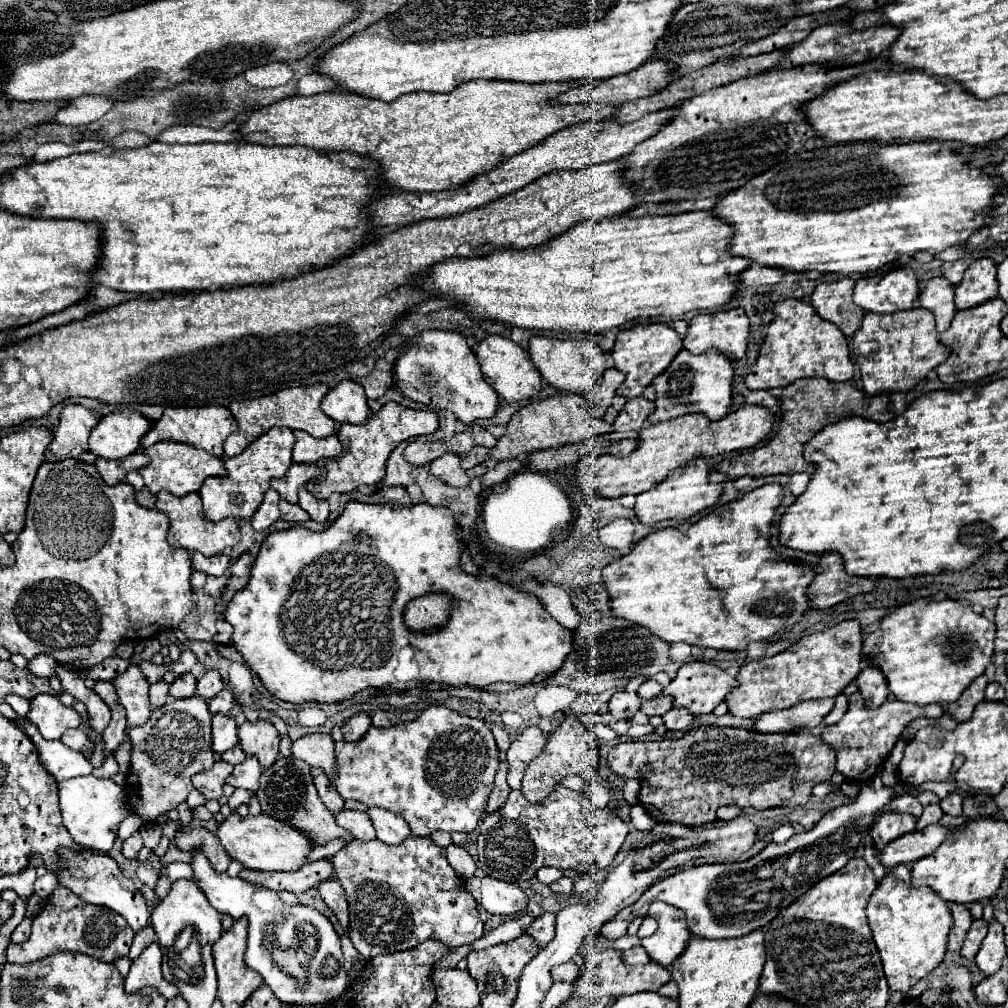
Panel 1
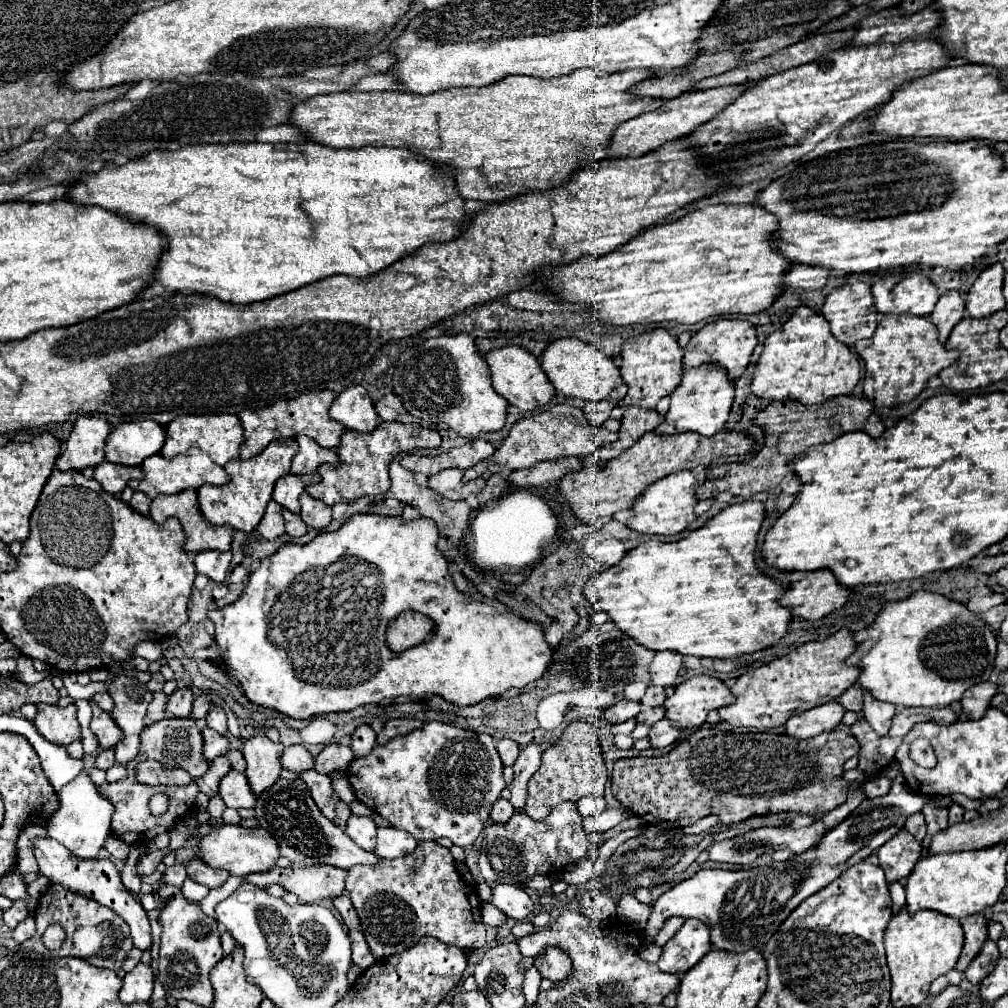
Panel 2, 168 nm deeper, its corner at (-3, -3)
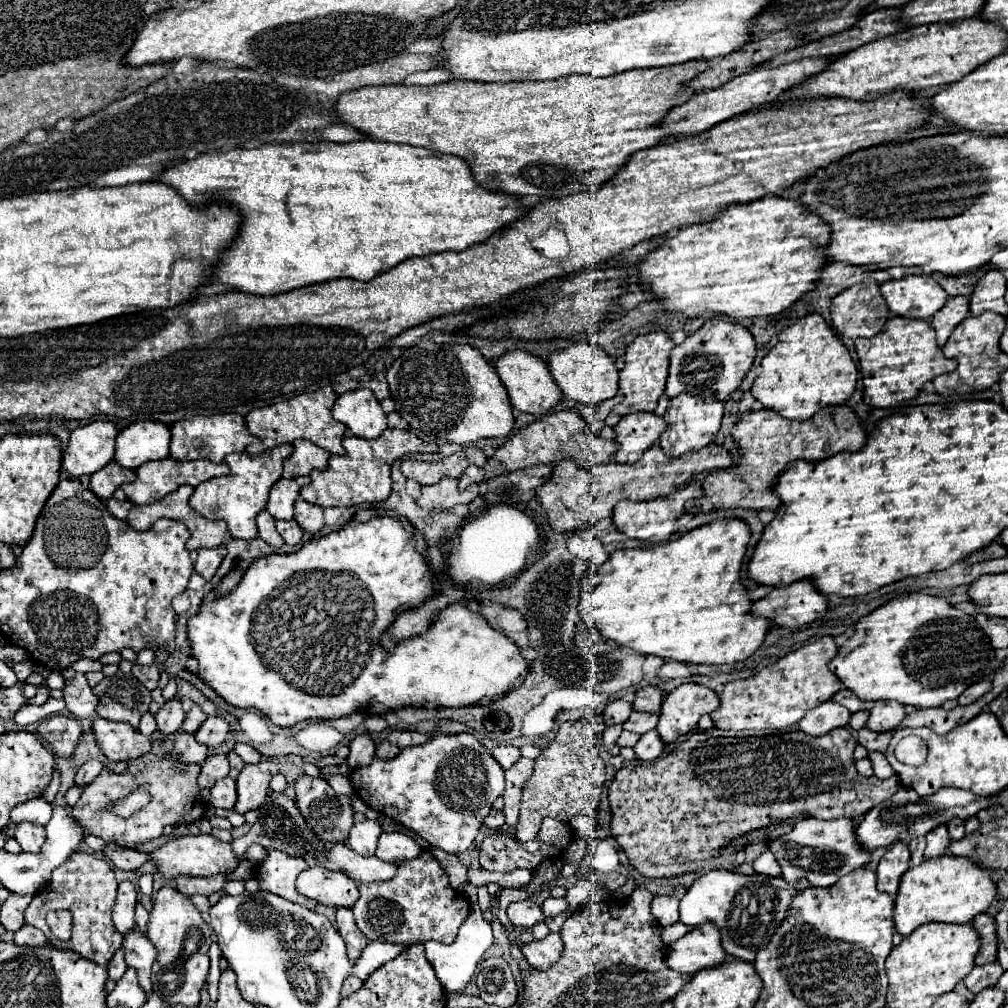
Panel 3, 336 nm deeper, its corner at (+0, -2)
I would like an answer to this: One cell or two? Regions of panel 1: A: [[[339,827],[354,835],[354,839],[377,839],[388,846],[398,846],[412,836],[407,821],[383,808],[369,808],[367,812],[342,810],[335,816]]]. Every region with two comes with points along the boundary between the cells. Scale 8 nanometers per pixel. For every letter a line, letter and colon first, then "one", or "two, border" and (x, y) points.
A: two, border (366, 812), (372, 825), (376, 838)

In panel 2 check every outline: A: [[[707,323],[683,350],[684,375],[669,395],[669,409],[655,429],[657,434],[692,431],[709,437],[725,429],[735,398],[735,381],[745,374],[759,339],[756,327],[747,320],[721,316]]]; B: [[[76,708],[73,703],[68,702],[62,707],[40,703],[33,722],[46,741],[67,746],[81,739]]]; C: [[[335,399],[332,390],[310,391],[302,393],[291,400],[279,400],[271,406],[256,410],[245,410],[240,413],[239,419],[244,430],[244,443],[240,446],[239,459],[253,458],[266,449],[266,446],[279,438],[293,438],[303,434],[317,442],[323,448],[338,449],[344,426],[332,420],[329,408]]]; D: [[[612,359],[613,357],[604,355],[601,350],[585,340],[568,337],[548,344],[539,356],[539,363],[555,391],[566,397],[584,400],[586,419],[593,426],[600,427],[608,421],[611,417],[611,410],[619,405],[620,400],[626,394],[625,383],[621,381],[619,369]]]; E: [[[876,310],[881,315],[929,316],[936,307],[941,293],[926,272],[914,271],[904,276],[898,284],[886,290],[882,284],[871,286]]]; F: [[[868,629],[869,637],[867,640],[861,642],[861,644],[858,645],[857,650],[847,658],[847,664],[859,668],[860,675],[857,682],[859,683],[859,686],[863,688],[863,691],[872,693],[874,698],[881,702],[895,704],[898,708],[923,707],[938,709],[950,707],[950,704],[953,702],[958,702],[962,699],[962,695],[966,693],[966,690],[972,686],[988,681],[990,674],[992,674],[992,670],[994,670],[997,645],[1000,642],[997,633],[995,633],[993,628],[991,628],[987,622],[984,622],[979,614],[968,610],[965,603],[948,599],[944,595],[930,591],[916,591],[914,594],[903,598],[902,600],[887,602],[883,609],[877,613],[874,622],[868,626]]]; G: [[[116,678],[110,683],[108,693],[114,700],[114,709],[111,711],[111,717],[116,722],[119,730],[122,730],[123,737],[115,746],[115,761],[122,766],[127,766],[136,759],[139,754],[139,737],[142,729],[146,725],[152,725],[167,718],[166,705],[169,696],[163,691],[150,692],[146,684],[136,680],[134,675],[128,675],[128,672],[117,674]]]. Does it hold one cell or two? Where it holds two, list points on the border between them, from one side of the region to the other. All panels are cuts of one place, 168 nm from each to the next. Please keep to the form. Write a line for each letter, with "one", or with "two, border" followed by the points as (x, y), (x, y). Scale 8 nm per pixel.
A: two, border (684, 369), (710, 362), (718, 364), (734, 381)
B: one
C: one
D: two, border (621, 382), (606, 397), (595, 401), (585, 401)
E: one
F: one
G: two, border (153, 693), (152, 699), (147, 705), (144, 718), (147, 724)

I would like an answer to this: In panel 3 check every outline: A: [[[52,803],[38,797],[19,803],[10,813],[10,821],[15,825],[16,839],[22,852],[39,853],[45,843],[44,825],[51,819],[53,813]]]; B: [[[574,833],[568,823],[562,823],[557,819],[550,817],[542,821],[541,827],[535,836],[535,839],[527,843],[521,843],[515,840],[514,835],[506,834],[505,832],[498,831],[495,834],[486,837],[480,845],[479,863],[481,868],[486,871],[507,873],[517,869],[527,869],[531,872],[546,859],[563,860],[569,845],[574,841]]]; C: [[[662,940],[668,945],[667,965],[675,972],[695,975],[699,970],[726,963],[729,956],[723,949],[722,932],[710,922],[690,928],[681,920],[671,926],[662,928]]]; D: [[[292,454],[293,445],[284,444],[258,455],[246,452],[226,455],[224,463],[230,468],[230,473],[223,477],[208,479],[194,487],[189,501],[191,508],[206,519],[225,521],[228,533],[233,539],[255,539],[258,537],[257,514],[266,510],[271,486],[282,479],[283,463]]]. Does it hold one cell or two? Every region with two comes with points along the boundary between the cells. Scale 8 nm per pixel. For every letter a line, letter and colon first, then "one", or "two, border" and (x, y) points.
A: two, border (16, 823), (26, 820), (43, 826)
B: one
C: two, border (692, 930), (681, 935), (668, 946)
D: one

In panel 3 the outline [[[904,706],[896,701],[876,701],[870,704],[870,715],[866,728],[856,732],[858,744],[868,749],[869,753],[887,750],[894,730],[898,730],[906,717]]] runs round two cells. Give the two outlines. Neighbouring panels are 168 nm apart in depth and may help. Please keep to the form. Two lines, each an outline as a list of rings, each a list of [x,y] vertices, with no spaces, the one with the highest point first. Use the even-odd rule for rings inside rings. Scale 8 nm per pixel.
[[[876,701],[870,704],[870,715],[866,728],[874,733],[886,733],[887,731],[898,730],[906,717],[904,706],[896,701]]]
[[[864,728],[856,732],[858,744],[862,745],[863,748],[868,749],[869,753],[873,751],[884,753],[884,751],[887,750],[888,743],[893,735],[894,730],[887,731],[886,733],[874,733],[874,731]]]

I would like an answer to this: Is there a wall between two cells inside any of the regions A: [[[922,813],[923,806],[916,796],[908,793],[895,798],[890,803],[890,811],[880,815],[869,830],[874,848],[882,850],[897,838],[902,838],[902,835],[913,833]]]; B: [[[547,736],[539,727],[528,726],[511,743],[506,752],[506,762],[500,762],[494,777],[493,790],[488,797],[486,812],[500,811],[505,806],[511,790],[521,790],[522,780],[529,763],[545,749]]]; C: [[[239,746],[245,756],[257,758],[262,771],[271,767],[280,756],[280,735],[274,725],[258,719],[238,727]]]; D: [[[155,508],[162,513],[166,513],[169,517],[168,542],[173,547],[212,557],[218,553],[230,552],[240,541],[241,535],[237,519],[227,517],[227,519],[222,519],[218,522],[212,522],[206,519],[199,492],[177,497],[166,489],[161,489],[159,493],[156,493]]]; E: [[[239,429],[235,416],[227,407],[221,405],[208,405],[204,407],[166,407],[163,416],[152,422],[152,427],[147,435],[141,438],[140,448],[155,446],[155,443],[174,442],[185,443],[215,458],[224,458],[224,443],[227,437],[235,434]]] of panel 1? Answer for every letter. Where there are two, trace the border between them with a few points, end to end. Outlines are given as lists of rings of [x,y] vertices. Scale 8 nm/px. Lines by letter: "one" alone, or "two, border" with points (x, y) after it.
A: two, border (889, 811), (912, 814), (917, 819)
B: two, border (507, 761), (508, 771), (505, 779), (511, 789)
C: one
D: one
E: one

